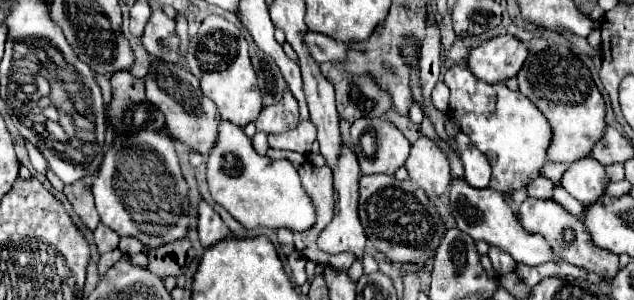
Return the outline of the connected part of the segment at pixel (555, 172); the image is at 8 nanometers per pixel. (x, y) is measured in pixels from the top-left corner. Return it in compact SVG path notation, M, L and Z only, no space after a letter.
M547 162L545 166L543 166L543 170L541 170L541 178L547 178L547 180L551 180L551 182L555 182L555 184L559 184L559 180L561 180L561 176L563 176L563 172L567 170L567 166L565 164L555 164L555 162Z

